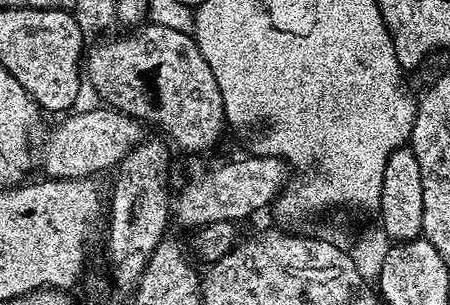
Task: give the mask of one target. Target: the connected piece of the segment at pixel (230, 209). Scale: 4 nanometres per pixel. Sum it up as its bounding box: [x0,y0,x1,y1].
[175,156,290,228]

